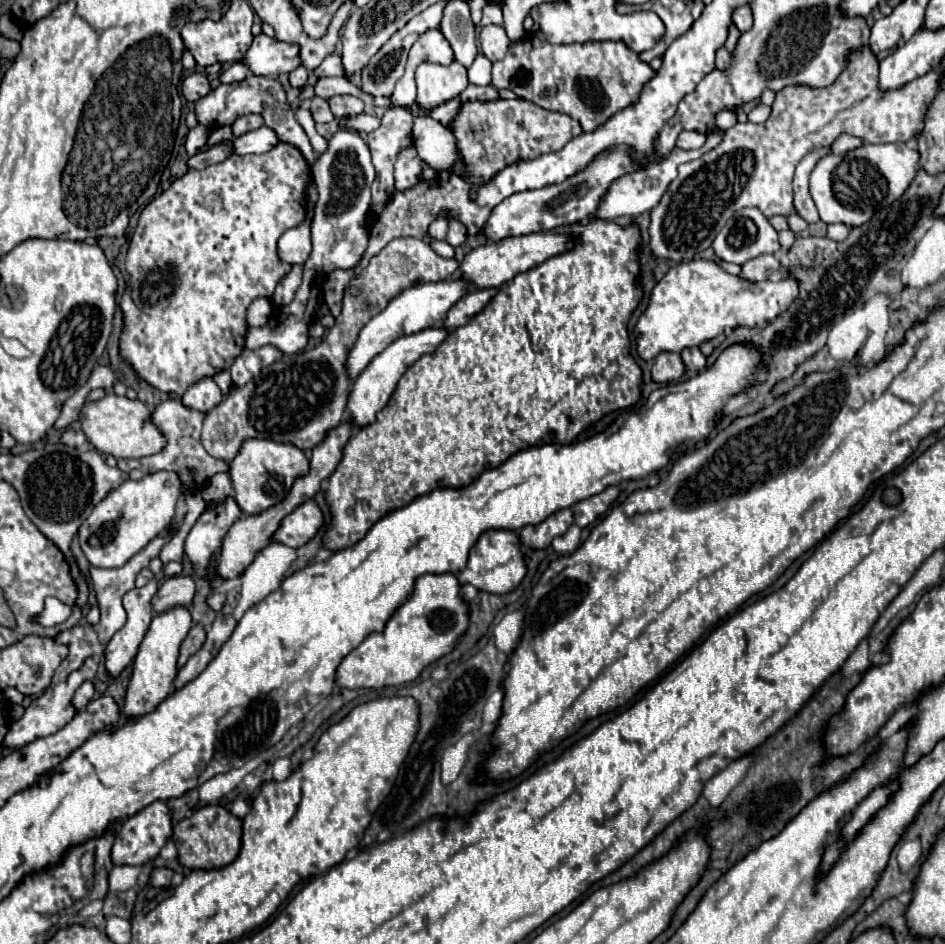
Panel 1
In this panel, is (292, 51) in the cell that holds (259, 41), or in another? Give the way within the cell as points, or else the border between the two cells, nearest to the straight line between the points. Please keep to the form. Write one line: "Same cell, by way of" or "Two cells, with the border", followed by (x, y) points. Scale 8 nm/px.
Same cell, by way of (273, 48)

